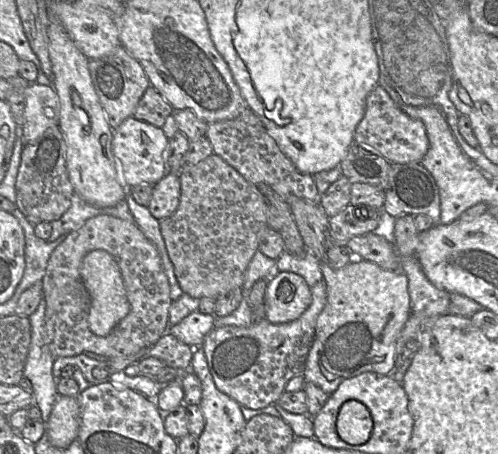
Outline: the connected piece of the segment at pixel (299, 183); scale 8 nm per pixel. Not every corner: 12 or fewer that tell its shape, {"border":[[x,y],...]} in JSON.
{"border":[[249,108],[208,124],[213,151],[254,185],[320,203]]}

